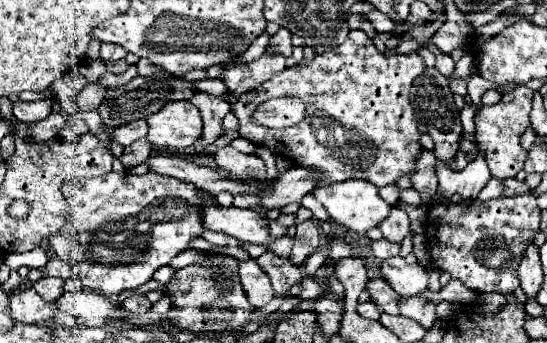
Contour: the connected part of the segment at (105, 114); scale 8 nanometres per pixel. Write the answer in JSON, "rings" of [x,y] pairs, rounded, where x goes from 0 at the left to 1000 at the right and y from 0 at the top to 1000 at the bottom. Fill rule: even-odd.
{"rings":[[[291,207],[276,224],[247,224],[232,242],[232,254],[207,254],[196,265],[199,271],[192,277],[192,289],[177,324],[196,370],[221,370],[236,353],[265,347],[272,329],[291,324],[309,294],[346,294],[360,271],[360,254],[349,236],[338,236],[335,224]],[[236,254],[254,254],[254,259],[236,259]]]}

